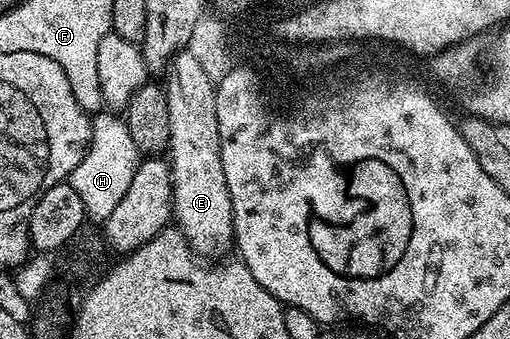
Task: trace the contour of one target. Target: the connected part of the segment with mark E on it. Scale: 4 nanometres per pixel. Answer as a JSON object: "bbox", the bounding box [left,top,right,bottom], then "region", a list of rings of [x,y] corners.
{"bbox":[164,49,234,261],"region":[[[186,49],[173,56],[167,68],[167,80],[164,84],[165,96],[169,102],[171,117],[171,137],[167,148],[167,162],[173,169],[173,219],[181,236],[187,240],[194,255],[205,261],[217,261],[225,250],[234,246],[233,206],[227,189],[227,177],[223,177],[221,160],[221,142],[219,141],[219,117],[215,113],[217,88],[215,80],[207,76],[206,70],[195,61],[195,57]]]}

